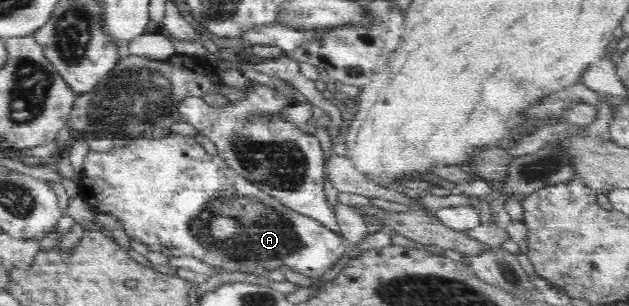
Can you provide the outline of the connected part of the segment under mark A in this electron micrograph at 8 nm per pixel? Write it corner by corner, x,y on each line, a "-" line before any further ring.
169,135
169,137
153,139
153,141
147,141
147,139
139,137
139,139
131,141
127,147
113,149
111,153
89,153
89,157
85,161
85,167
83,167
83,179
78,182
78,186
79,197
89,203
89,207
97,207
99,213
111,213
111,215
119,217
129,238
135,237
135,239
143,241
150,251
159,251
159,253
165,253
165,255
171,255
171,257
190,256
203,261
203,263
207,263
207,265
211,265
211,267
219,267
219,269
225,269
225,271
245,271
245,273
253,273
266,277
267,271
277,271
285,268
285,270
299,272
304,276
309,276
319,281
323,273
327,269
331,269
331,265
337,259
341,259
341,255
345,253
346,242
340,235
331,232
312,217
301,215
301,213
297,213
286,205
281,204
273,196
263,192
257,185
251,183
247,178
236,174
225,163
223,158
207,153
201,144
197,143
195,139
189,139
189,136

